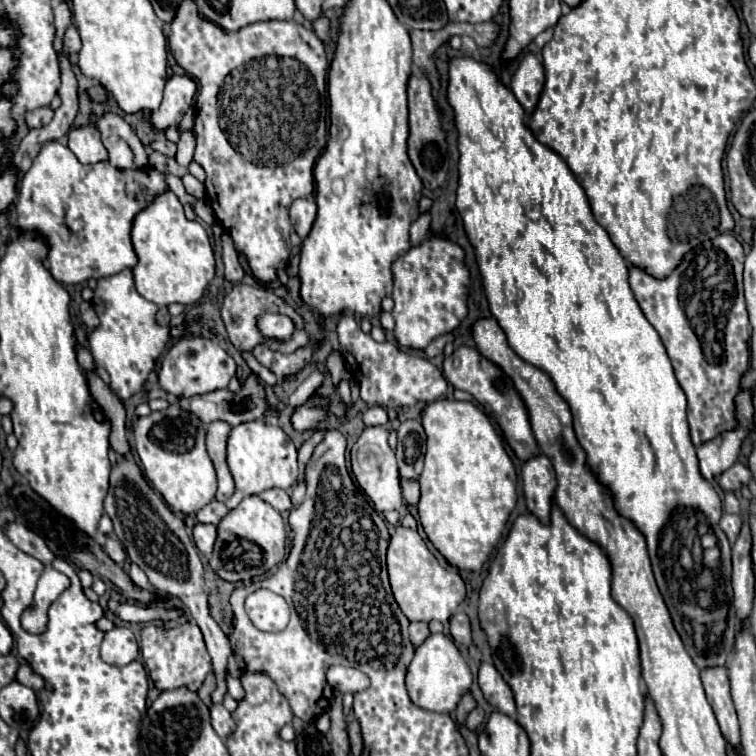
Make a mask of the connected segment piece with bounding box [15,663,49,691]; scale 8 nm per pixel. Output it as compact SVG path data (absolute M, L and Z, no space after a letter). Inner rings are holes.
M21 663L19 667L17 667L17 675L15 675L15 679L19 681L19 683L23 683L23 685L27 685L27 687L31 687L31 689L35 689L35 691L39 691L39 689L43 689L43 687L49 687L27 663Z

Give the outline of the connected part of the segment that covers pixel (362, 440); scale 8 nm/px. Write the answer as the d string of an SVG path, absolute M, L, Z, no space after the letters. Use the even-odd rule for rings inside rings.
M365 427L365 431L357 439L357 443L351 447L351 469L353 469L358 486L375 503L375 511L377 513L392 511L385 515L385 519L389 523L397 525L400 517L397 511L403 505L403 495L401 495L401 485L399 485L399 471L397 471L395 453L389 447L385 427Z

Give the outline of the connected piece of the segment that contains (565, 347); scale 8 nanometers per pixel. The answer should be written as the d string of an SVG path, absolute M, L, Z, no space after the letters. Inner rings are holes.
M453 57L449 59L449 85L447 85L447 101L453 109L455 115L455 127L457 127L457 149L459 149L459 189L457 189L457 209L461 213L467 237L475 249L477 255L477 265L483 277L483 287L489 299L489 309L491 315L499 321L501 329L505 331L505 335L509 335L509 345L511 349L527 363L543 369L555 383L559 395L569 403L571 413L573 413L573 425L575 425L575 433L579 437L579 443L583 445L583 449L587 451L587 465L595 469L595 473L599 473L599 479L605 485L611 485L611 489L615 489L615 505L619 505L619 513L623 513L625 517L631 517L631 521L635 521L635 525L639 525L641 533L647 537L647 549L653 573L656 579L658 588L665 595L665 575L661 569L661 559L657 555L659 549L659 531L663 529L663 525L667 523L667 519L673 515L675 509L679 507L689 507L689 509L699 509L701 513L705 513L709 525L713 529L714 535L719 539L719 549L721 549L721 571L725 573L727 589L731 589L729 597L733 600L733 589L731 586L731 545L727 541L727 536L719 527L719 521L722 515L722 503L719 495L711 483L707 483L701 473L699 473L699 463L695 457L695 447L691 443L689 437L689 425L687 425L687 401L685 401L685 393L679 387L675 375L673 375L673 367L671 361L665 353L665 347L657 335L657 331L653 329L653 325L645 319L639 303L635 301L635 295L629 287L627 281L627 263L623 259L623 255L619 253L619 249L613 245L613 241L607 237L607 231L595 221L585 189L577 183L575 175L571 173L571 169L567 167L567 163L563 161L563 157L559 157L553 149L549 149L547 145L539 143L535 139L535 135L531 133L531 129L525 123L525 111L521 107L521 103L517 101L517 97L513 95L513 91L509 87L505 87L501 83L501 79L497 77L497 73L493 71L491 65L475 61L473 57Z

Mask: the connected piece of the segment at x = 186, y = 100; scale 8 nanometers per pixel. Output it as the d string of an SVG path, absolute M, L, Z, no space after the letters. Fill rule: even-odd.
M171 75L165 93L163 93L163 103L161 107L153 113L151 121L157 129L165 131L169 125L175 125L183 119L183 113L191 107L193 97L197 93L197 83L189 75Z

